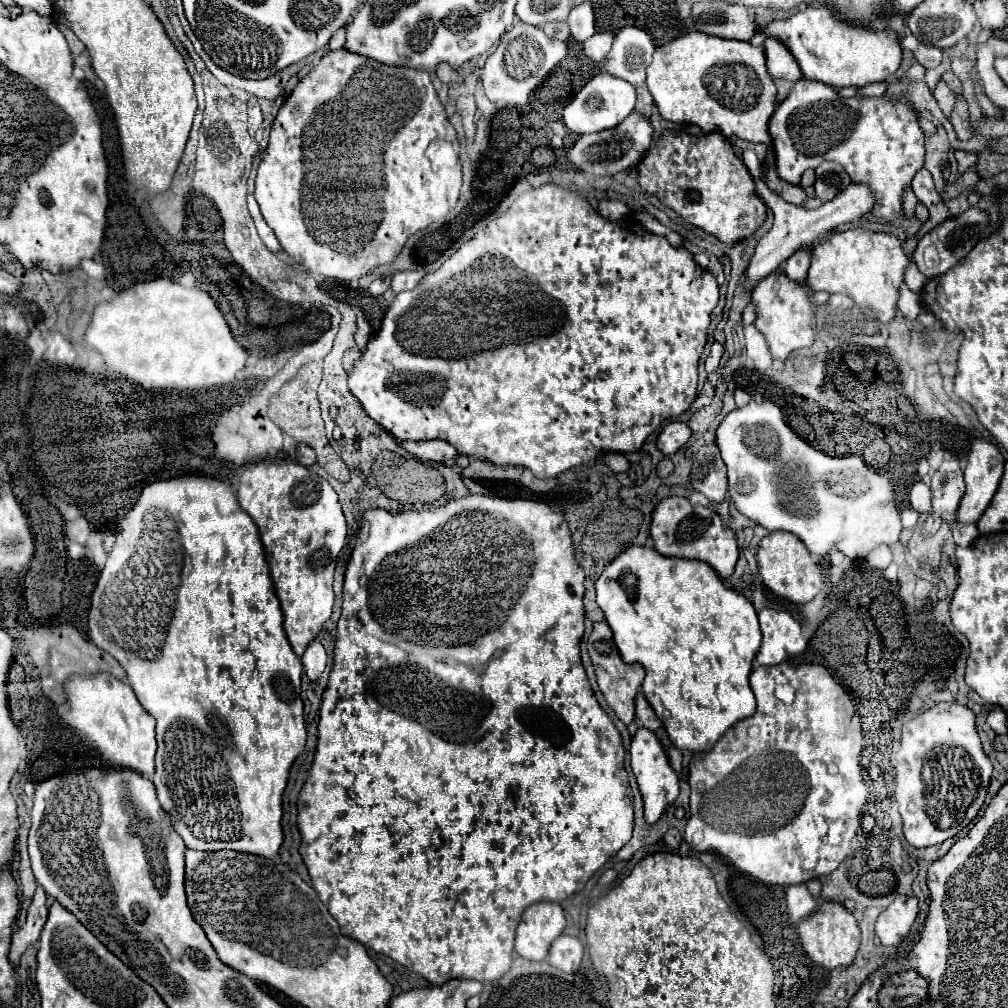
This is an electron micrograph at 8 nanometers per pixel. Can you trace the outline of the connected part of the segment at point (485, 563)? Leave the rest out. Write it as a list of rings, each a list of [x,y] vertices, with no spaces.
[[[468,495],[462,499],[448,501],[438,509],[424,509],[424,511],[404,511],[404,513],[390,513],[384,509],[368,509],[362,515],[362,523],[358,529],[356,545],[352,549],[346,575],[344,575],[344,601],[342,601],[342,617],[338,621],[338,635],[334,647],[334,665],[330,671],[328,687],[326,687],[322,707],[320,707],[320,721],[318,721],[318,747],[316,759],[308,773],[306,785],[300,791],[298,799],[298,829],[302,833],[300,853],[308,867],[310,879],[314,889],[318,891],[320,901],[328,907],[332,917],[338,921],[342,933],[360,941],[362,945],[388,955],[390,959],[398,961],[400,965],[408,967],[410,971],[422,975],[432,985],[444,985],[450,979],[470,979],[470,981],[496,981],[500,979],[512,965],[514,957],[514,927],[520,921],[522,911],[538,901],[554,901],[560,903],[572,893],[580,891],[586,881],[612,857],[618,853],[632,837],[634,825],[634,811],[632,811],[632,789],[628,783],[628,773],[624,769],[624,747],[618,729],[614,727],[612,719],[604,713],[598,705],[596,695],[590,687],[586,677],[582,659],[580,659],[580,639],[584,635],[584,571],[574,561],[572,541],[568,523],[564,521],[560,509],[554,509],[542,501],[532,499],[500,499],[498,496],[484,497],[484,495]]]

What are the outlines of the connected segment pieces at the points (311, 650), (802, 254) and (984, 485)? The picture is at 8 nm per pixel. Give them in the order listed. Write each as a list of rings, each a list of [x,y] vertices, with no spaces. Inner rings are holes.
[[[312,641],[308,645],[306,653],[302,655],[302,665],[304,665],[304,671],[306,671],[308,679],[314,681],[314,679],[320,677],[320,673],[326,667],[326,651],[318,641]]]
[[[804,247],[804,249],[796,251],[792,257],[788,257],[786,275],[790,277],[790,281],[796,281],[796,283],[806,281],[806,273],[808,273],[808,265],[810,265],[810,249],[812,247]]]
[[[972,439],[968,467],[964,471],[966,493],[956,511],[958,523],[978,523],[988,503],[992,501],[1002,479],[1004,457],[984,439]]]

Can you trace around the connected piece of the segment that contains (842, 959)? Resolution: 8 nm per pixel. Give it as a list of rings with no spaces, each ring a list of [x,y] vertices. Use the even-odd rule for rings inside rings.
[[[822,901],[816,913],[812,913],[812,917],[804,917],[804,921],[798,923],[798,935],[808,957],[816,965],[822,965],[824,969],[850,965],[860,945],[860,929],[854,915],[846,911],[842,903],[836,903],[836,901]]]

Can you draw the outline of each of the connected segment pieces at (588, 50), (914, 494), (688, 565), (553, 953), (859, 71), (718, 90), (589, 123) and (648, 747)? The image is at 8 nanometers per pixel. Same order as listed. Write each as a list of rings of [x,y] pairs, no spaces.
[[[596,33],[590,39],[584,41],[584,53],[586,57],[590,57],[594,63],[602,63],[606,57],[606,45],[604,43],[612,43],[614,35],[612,33]]]
[[[916,481],[912,491],[910,491],[910,505],[918,511],[918,513],[930,513],[930,487],[922,481]]]
[[[632,545],[624,553],[620,553],[604,569],[604,573],[598,577],[598,581],[596,581],[596,603],[600,605],[600,609],[606,615],[606,621],[610,625],[612,633],[614,633],[614,641],[616,641],[616,647],[618,647],[622,659],[624,661],[636,661],[636,663],[644,665],[646,677],[644,677],[644,683],[642,683],[642,691],[644,691],[648,703],[652,705],[654,713],[658,715],[658,719],[664,723],[664,729],[666,729],[668,737],[672,739],[672,745],[676,745],[678,749],[688,749],[688,751],[708,751],[716,745],[716,741],[724,735],[726,729],[730,729],[740,719],[752,717],[752,713],[756,713],[756,697],[752,693],[748,677],[750,677],[750,671],[752,671],[752,661],[754,661],[754,657],[760,649],[760,641],[762,641],[762,633],[760,633],[760,627],[758,627],[758,617],[756,617],[754,605],[744,595],[740,595],[738,591],[728,589],[708,563],[690,561],[690,559],[686,559],[686,561],[670,559],[670,557],[664,557],[664,555],[656,553],[650,547]]]
[[[560,935],[560,937],[556,937],[556,941],[552,941],[546,961],[550,967],[572,973],[578,969],[582,955],[584,955],[584,947],[576,937]]]
[[[806,7],[786,21],[760,25],[758,33],[786,45],[804,77],[816,79],[834,89],[864,87],[876,81],[886,81],[898,69],[902,59],[902,47],[892,31],[856,29],[838,19],[828,7]]]
[[[692,31],[654,51],[646,85],[660,115],[668,121],[692,123],[706,133],[720,129],[726,137],[768,145],[768,119],[776,107],[776,87],[764,63],[762,47]]]
[[[598,73],[564,107],[562,119],[564,119],[564,125],[574,133],[580,133],[580,135],[596,133],[596,131],[612,129],[620,121],[624,121],[628,117],[628,113],[632,113],[634,103],[636,103],[636,89],[628,81],[624,81],[620,77],[612,77],[610,73]]]
[[[642,727],[634,733],[632,745],[630,745],[630,767],[636,777],[638,789],[642,793],[642,799],[644,799],[644,817],[648,823],[654,823],[660,819],[666,805],[674,803],[674,799],[678,797],[678,775],[668,765],[668,757],[664,753],[660,741],[656,739],[656,735],[650,729]]]

